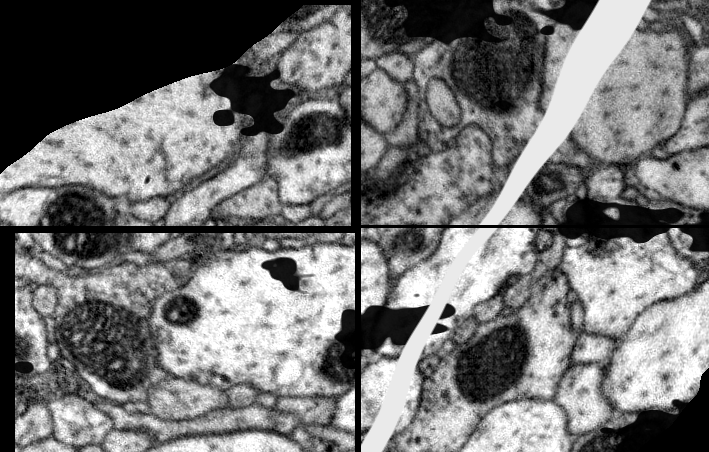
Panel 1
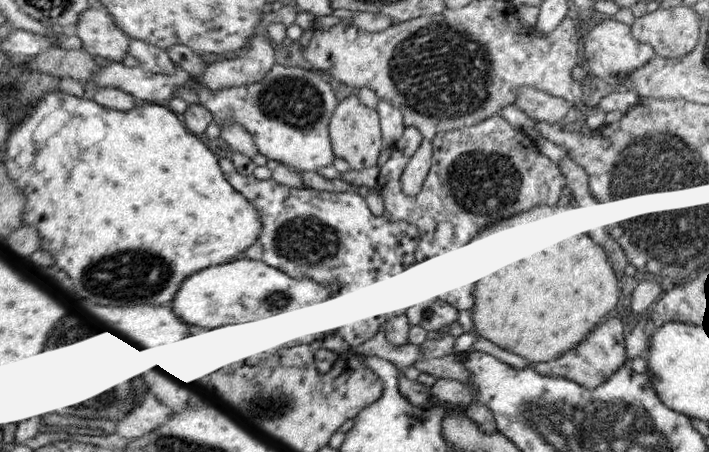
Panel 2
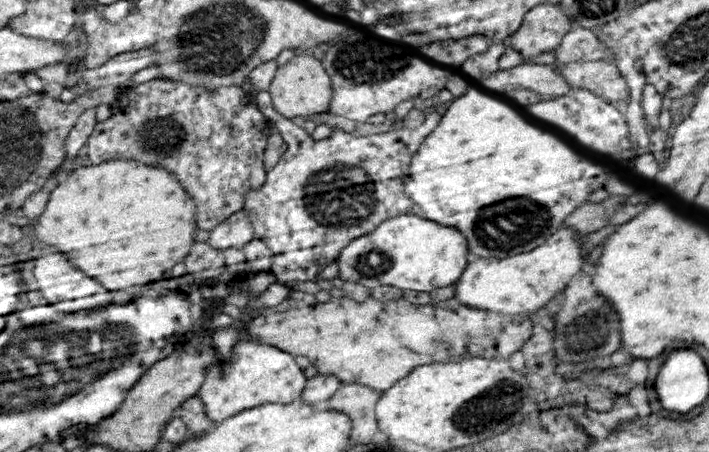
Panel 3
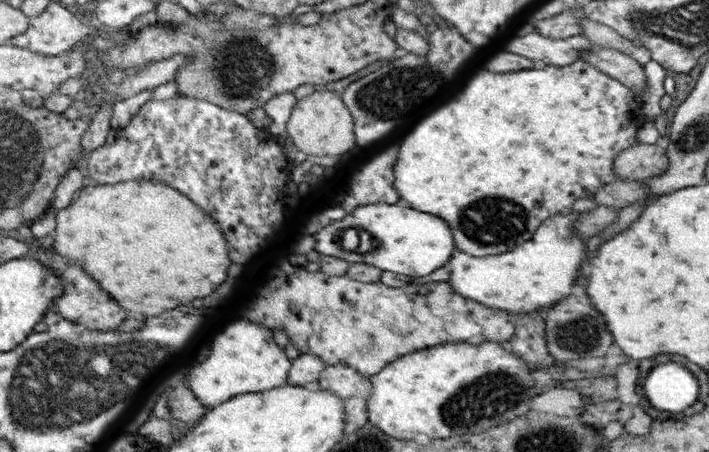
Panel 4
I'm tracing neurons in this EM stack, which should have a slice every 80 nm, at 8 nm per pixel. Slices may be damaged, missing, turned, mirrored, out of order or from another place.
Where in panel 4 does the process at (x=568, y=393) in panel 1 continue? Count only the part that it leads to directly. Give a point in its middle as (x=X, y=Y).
(x=355, y=389)

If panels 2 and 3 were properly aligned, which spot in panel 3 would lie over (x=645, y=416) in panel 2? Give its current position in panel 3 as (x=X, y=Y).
(x=8, y=345)

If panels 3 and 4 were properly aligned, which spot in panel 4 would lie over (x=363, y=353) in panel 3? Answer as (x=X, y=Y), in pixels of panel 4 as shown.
(x=338, y=337)

